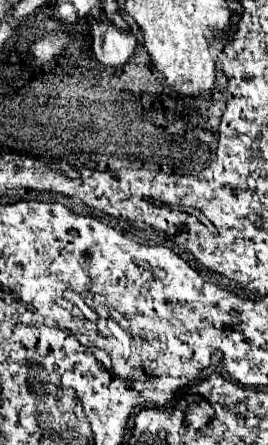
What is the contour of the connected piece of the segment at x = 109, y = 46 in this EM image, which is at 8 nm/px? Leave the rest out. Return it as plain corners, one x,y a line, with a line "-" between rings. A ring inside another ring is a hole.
109,24
107,32
91,42
91,48
95,52
95,58
103,66
113,66
113,68
123,68
129,58
133,56
137,46
137,40
131,32
123,32

